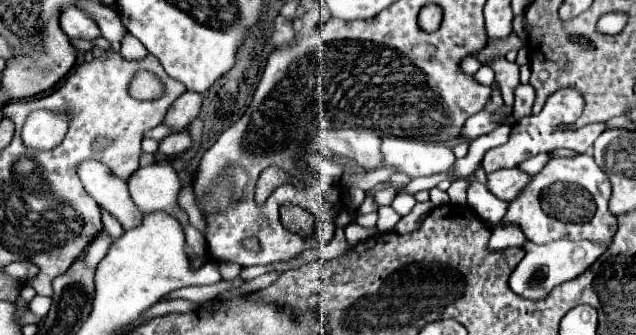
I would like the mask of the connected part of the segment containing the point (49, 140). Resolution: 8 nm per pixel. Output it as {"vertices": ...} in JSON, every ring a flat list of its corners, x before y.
{"vertices":[[35,110,33,118,23,126,21,140,33,150,53,150,67,133,67,116,47,110]]}

